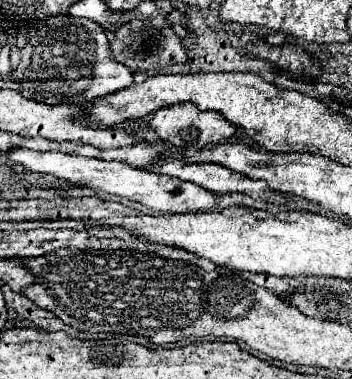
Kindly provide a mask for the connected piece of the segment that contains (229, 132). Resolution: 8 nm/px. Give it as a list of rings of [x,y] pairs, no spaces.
[[[192,103],[168,105],[168,107],[158,109],[152,117],[152,129],[156,131],[156,135],[166,145],[172,145],[172,147],[178,147],[178,149],[204,149],[210,143],[220,143],[220,141],[230,139],[236,131],[236,127],[232,123],[228,123],[222,113],[218,113],[218,111],[200,111]]]

